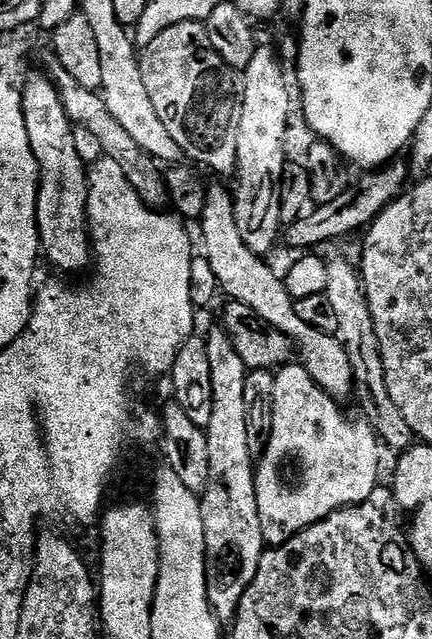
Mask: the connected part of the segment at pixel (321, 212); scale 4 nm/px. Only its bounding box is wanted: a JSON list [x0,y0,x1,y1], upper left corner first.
[284,162,408,250]

